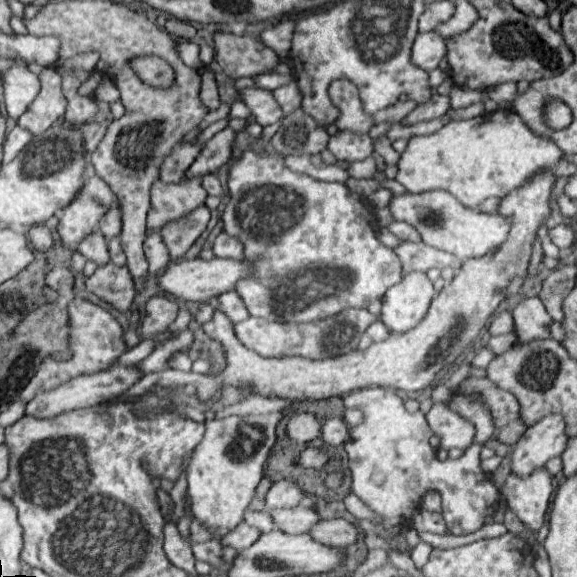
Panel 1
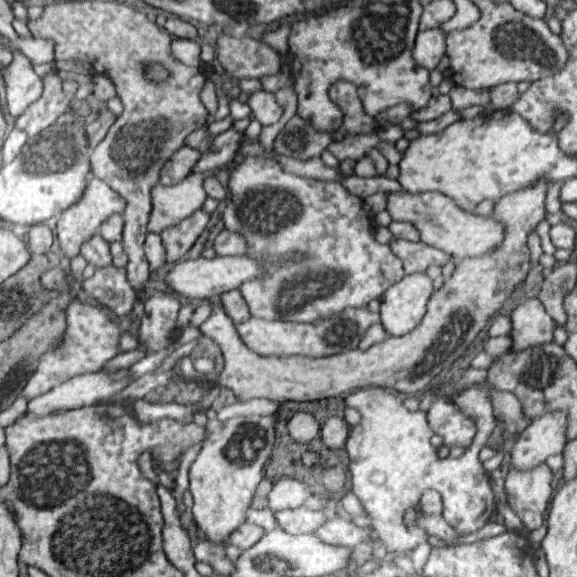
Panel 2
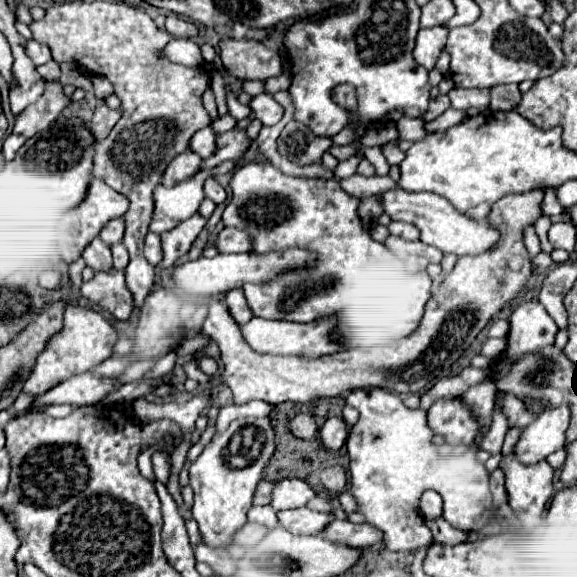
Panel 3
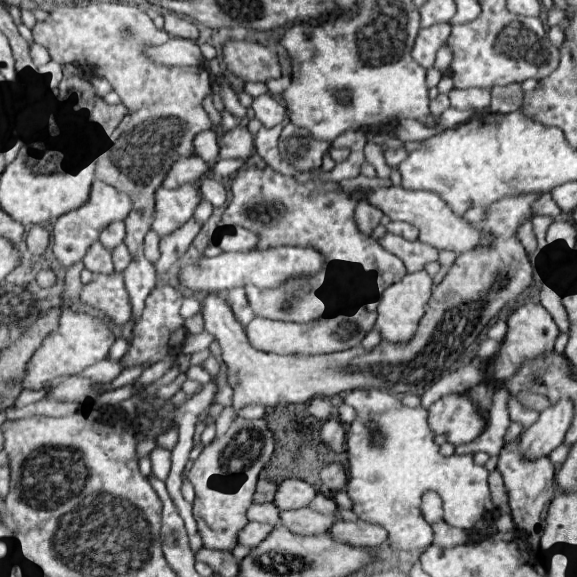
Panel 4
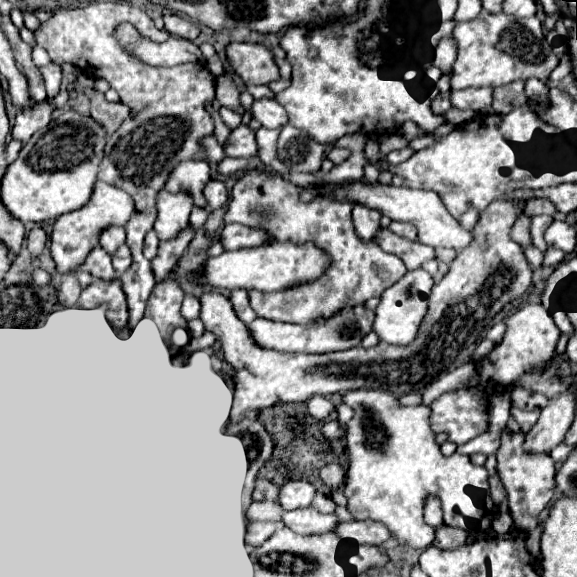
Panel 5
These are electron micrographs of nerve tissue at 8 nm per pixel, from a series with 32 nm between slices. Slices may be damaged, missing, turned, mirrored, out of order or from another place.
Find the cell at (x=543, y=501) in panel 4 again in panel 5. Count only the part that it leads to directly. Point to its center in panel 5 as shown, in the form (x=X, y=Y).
(x=529, y=478)

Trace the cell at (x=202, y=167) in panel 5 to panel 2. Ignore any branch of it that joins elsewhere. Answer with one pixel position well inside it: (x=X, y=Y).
(x=180, y=165)

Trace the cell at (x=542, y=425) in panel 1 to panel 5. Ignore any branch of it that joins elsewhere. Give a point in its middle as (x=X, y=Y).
(x=557, y=417)

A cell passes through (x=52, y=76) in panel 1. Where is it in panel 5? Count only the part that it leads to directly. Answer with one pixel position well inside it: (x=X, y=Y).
(x=29, y=121)

